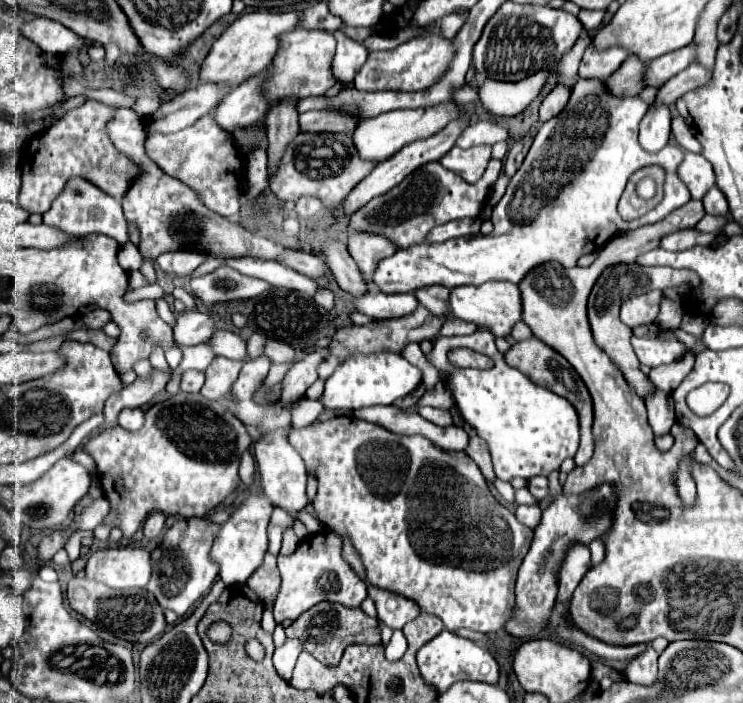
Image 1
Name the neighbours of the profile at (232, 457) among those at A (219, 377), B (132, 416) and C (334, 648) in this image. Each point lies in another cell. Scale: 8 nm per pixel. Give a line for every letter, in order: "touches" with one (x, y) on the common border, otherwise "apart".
A: touches (211, 399)
B: touches (135, 429)
C: apart

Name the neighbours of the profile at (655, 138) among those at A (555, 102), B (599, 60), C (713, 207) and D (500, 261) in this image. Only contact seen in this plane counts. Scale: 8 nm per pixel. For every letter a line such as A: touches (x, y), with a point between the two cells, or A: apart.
A: apart
B: apart
C: apart
D: touches (639, 141)

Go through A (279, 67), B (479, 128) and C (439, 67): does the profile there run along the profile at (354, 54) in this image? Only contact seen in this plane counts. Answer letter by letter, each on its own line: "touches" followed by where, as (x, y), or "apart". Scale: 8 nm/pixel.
A: touches (333, 58)
B: apart
C: touches (360, 68)

